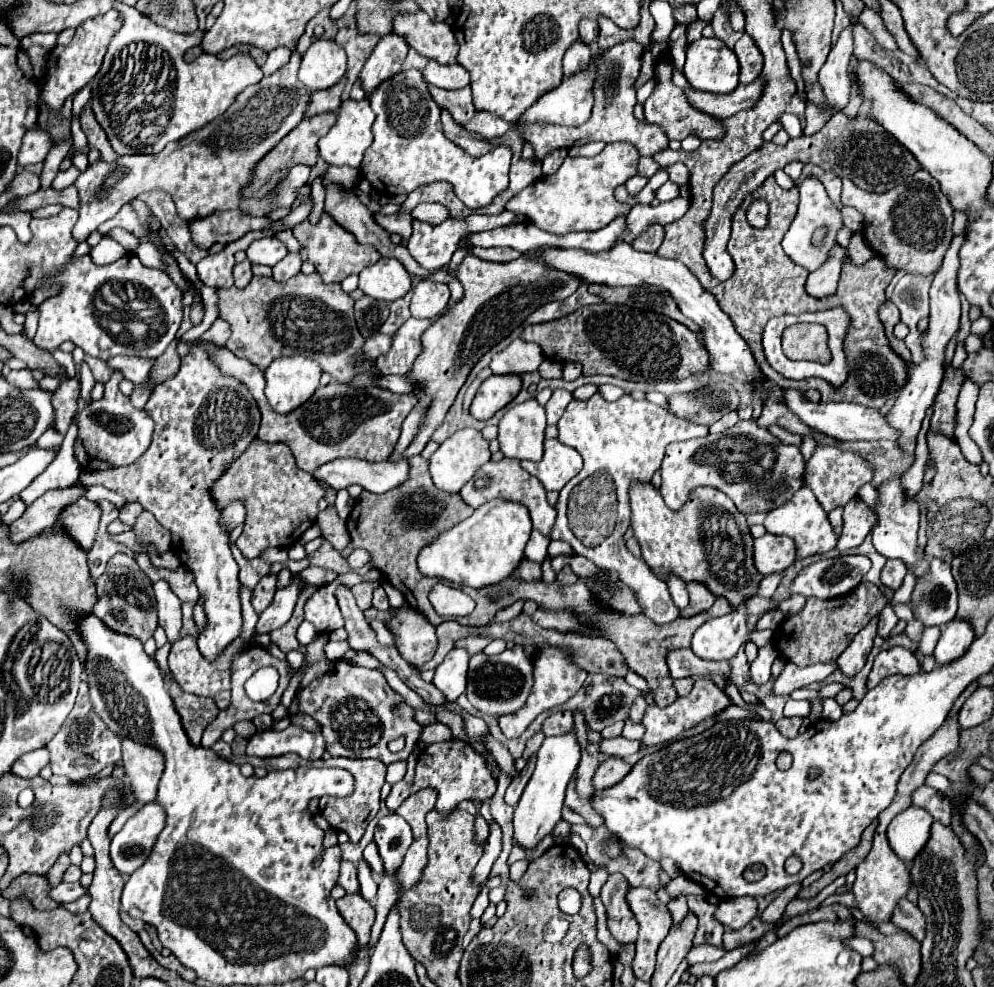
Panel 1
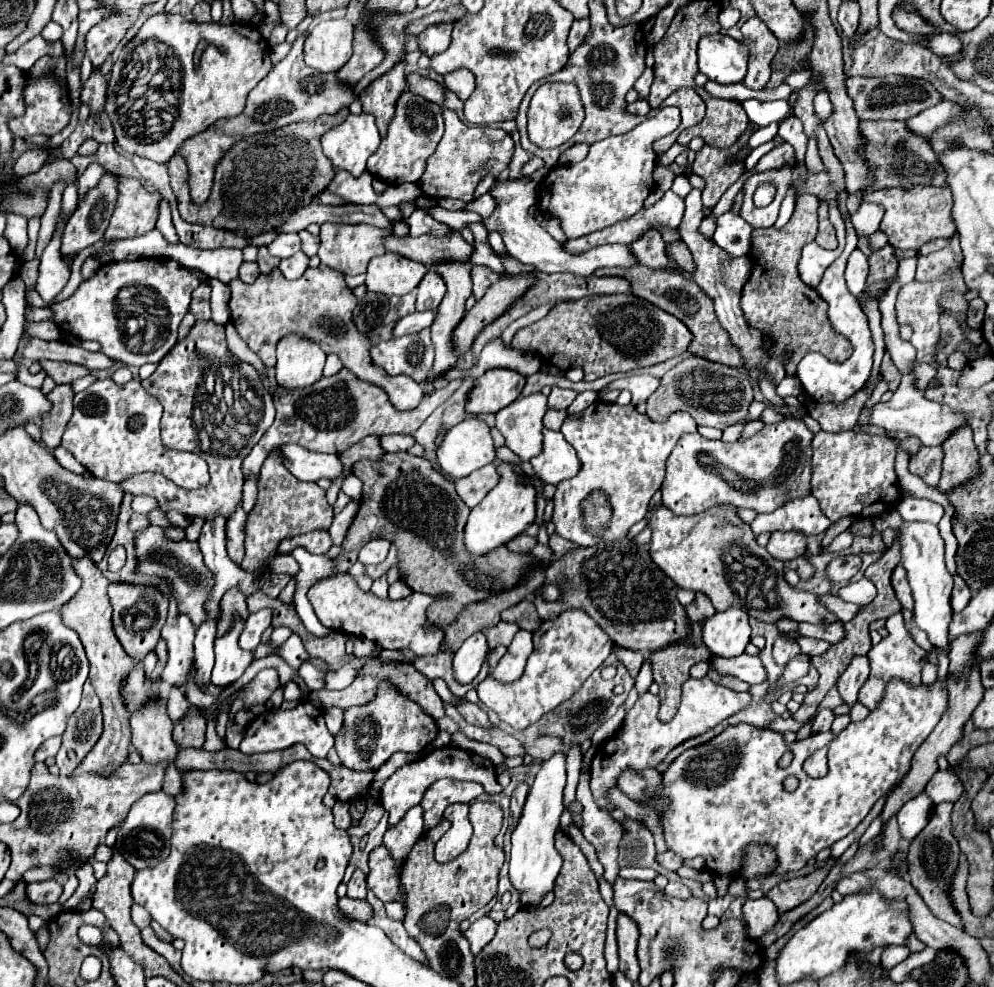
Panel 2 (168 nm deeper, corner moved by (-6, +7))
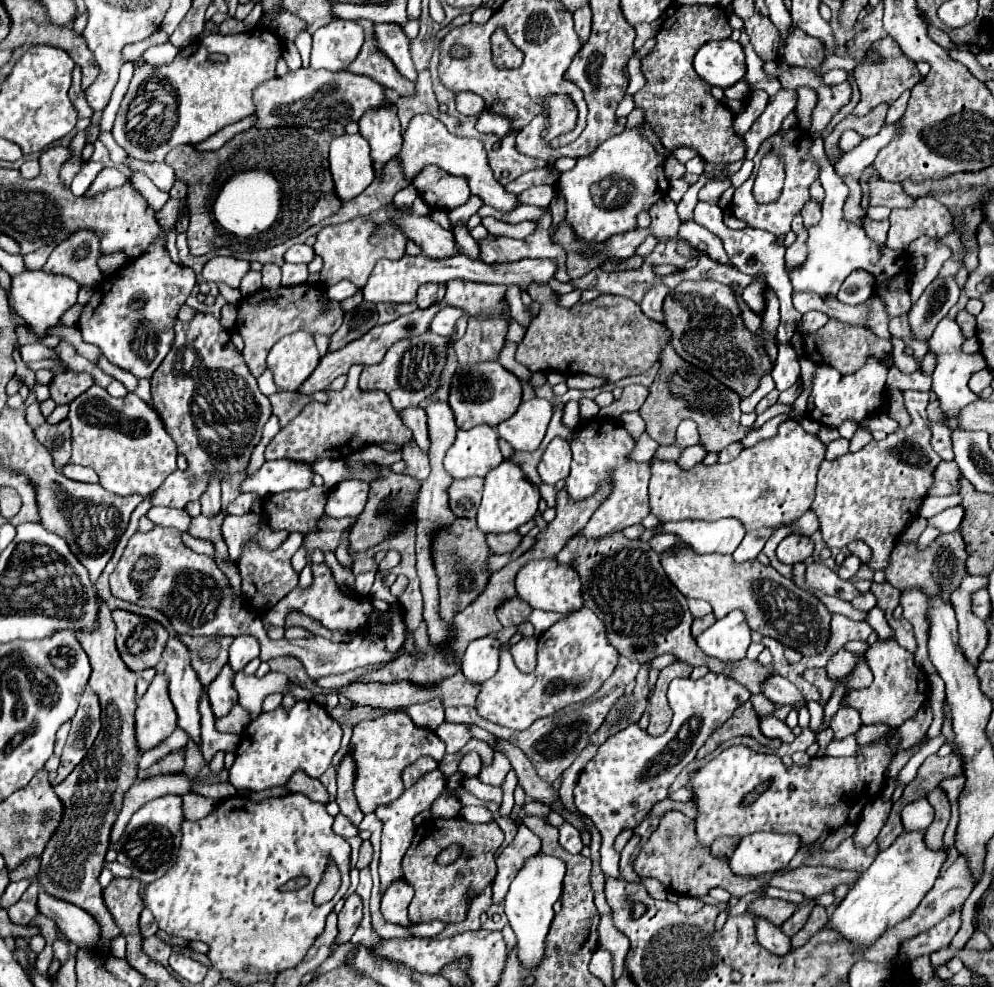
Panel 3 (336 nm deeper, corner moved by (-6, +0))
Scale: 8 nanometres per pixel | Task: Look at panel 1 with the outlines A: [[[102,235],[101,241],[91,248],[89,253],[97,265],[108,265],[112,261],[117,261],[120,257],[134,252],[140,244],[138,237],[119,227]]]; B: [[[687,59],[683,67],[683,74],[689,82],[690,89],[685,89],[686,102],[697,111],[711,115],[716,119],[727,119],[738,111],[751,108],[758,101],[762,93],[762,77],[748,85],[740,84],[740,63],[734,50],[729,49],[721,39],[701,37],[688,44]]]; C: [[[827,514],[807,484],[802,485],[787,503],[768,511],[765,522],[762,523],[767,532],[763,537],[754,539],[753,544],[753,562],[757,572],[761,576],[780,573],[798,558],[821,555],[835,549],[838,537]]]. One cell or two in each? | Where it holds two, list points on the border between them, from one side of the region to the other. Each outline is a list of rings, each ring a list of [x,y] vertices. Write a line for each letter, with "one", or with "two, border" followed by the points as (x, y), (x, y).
A: two, border (107, 234), (114, 238), (128, 252)
B: two, border (739, 84), (732, 90), (721, 94), (690, 88)
C: two, border (767, 532), (788, 536), (793, 541), (795, 554), (798, 557)

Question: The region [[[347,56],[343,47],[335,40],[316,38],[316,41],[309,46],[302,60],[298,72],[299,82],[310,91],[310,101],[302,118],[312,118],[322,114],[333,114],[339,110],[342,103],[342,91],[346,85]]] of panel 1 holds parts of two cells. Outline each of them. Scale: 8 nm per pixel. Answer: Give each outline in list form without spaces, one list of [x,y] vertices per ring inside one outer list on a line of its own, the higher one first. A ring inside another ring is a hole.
[[[316,38],[302,55],[299,82],[310,94],[328,90],[344,78],[347,61],[345,50],[335,40]]]
[[[342,78],[341,82],[328,90],[314,92],[310,94],[308,107],[302,118],[312,118],[322,114],[333,114],[339,110],[342,103],[342,91],[346,85],[346,78]]]

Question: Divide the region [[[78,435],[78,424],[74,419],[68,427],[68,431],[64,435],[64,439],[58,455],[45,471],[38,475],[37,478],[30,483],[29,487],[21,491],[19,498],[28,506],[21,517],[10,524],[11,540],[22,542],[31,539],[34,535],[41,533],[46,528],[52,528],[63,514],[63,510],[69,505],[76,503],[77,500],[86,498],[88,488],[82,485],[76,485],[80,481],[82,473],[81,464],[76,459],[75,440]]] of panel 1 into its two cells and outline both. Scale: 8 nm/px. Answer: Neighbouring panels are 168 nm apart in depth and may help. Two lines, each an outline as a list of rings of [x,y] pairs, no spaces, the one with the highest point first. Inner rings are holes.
[[[74,419],[64,435],[57,458],[30,483],[29,487],[26,487],[18,495],[27,506],[50,489],[71,487],[73,484],[77,484],[77,481],[80,481],[82,467],[76,459],[76,451],[74,451],[77,435],[78,424]]]
[[[76,484],[61,489],[50,489],[28,505],[23,515],[10,524],[11,540],[22,542],[46,528],[52,528],[63,514],[63,510],[77,500],[86,498],[86,492],[86,486]]]

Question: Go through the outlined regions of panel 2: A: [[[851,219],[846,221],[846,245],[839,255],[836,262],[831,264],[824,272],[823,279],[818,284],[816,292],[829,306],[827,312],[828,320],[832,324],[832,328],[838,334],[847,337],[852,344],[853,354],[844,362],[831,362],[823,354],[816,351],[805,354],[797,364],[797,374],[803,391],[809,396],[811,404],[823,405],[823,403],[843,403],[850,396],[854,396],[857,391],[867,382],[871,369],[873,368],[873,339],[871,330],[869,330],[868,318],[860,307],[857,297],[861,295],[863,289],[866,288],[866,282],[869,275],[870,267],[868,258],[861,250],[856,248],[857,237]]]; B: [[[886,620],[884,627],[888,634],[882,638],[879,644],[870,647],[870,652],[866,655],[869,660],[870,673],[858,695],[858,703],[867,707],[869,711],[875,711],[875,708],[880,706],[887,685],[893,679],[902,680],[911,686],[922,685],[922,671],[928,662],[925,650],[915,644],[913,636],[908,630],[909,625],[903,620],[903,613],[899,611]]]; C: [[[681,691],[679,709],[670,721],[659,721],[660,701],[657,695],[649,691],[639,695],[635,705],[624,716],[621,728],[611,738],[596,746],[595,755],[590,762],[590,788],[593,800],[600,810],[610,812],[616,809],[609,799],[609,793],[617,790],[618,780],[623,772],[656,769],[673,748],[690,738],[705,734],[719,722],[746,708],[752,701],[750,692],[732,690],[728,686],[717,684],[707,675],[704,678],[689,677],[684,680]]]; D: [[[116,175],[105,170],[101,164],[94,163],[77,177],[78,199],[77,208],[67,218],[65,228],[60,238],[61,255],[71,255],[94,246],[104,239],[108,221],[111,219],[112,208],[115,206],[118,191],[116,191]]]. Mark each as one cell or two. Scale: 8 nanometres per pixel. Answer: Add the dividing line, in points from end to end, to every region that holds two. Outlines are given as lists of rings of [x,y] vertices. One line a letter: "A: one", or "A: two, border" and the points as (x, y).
A: two, border (856, 248), (847, 258), (843, 272), (847, 290), (856, 297)
B: one
C: one
D: two, border (107, 171), (98, 183), (81, 199), (78, 207)

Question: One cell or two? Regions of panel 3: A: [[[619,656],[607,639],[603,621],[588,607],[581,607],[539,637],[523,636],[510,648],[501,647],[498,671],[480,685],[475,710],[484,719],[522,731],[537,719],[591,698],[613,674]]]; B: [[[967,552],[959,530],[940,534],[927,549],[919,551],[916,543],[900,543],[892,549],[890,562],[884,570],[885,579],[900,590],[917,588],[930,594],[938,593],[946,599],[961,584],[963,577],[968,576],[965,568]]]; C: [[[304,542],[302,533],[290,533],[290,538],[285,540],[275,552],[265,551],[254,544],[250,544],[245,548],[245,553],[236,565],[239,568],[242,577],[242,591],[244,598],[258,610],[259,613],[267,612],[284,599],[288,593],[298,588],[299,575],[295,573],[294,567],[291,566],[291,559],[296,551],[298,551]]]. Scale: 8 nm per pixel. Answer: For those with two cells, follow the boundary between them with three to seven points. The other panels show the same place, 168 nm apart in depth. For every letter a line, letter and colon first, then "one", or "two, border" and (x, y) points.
A: two, border (537, 638), (535, 665), (529, 672), (523, 672), (514, 664), (508, 648)
B: one
C: one

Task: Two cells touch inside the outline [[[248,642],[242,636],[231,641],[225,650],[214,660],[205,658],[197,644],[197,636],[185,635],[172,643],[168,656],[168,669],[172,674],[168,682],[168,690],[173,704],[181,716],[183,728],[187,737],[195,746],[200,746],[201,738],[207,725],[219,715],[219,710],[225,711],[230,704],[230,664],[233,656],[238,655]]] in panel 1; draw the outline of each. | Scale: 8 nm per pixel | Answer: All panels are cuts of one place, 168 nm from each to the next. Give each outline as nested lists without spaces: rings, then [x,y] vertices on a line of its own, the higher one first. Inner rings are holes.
[[[185,635],[172,643],[168,656],[168,669],[183,691],[213,699],[218,709],[225,711],[229,708],[231,695],[230,664],[233,656],[238,655],[238,652],[241,652],[247,644],[248,642],[242,639],[242,636],[236,637],[225,647],[225,650],[221,650],[221,654],[216,659],[210,660],[201,653],[197,644],[197,636]]]
[[[171,676],[170,682],[167,684],[175,709],[181,716],[187,737],[195,746],[200,746],[205,728],[217,718],[220,709],[213,699],[183,691],[174,676]]]

